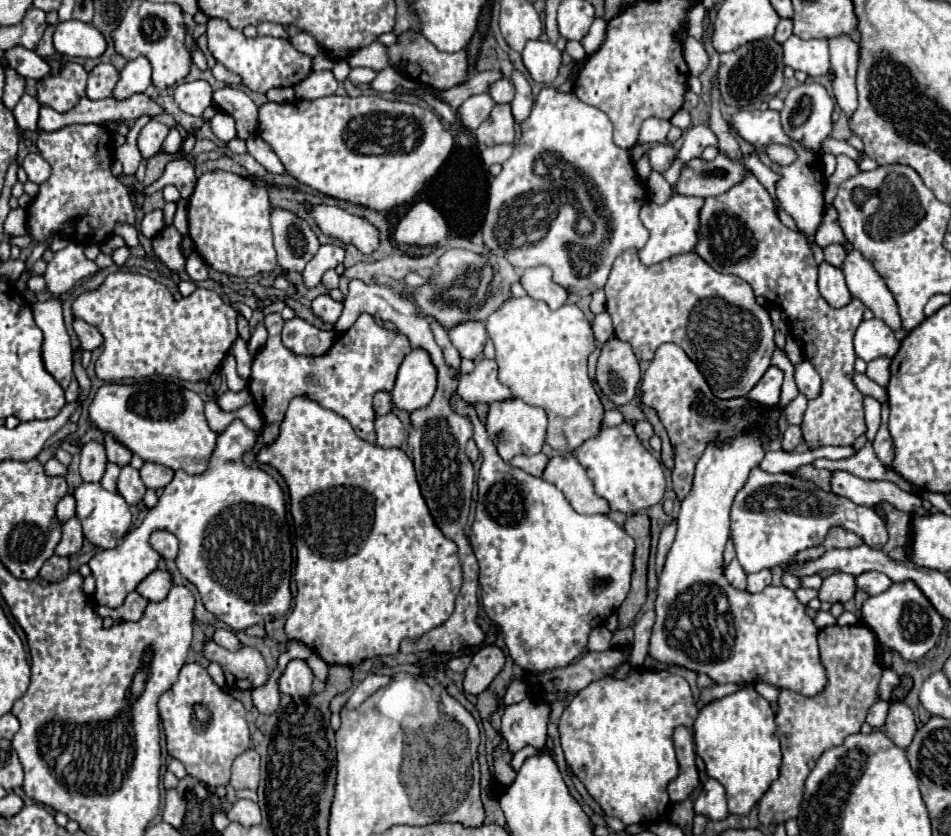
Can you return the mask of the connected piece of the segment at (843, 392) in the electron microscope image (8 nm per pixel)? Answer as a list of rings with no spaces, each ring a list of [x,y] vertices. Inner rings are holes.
[[[748,173],[740,185],[704,201],[694,253],[718,273],[732,273],[750,283],[756,297],[780,305],[788,317],[792,335],[802,339],[806,361],[812,361],[822,377],[822,393],[808,401],[802,421],[802,433],[808,447],[852,445],[858,435],[866,433],[862,409],[864,397],[852,383],[856,361],[852,337],[866,307],[862,301],[852,299],[846,307],[834,309],[822,299],[816,285],[816,261],[808,241],[776,217],[770,193],[752,173]]]

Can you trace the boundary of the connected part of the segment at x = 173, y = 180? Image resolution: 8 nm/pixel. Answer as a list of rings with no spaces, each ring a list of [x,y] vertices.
[[[188,133],[186,147],[180,149],[180,157],[178,159],[172,159],[166,165],[162,177],[156,183],[152,183],[150,187],[144,189],[146,195],[152,195],[154,191],[164,189],[166,185],[174,185],[180,191],[182,199],[190,199],[190,195],[194,191],[194,185],[196,185],[196,175],[194,175],[194,167],[186,161],[186,155],[192,151],[194,143],[196,143],[196,135],[194,133]]]

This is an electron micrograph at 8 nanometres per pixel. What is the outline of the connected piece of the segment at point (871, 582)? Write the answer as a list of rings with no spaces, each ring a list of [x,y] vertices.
[[[868,571],[868,573],[862,573],[856,577],[856,585],[858,585],[858,589],[866,591],[868,595],[878,595],[892,585],[892,579],[886,577],[884,573]]]

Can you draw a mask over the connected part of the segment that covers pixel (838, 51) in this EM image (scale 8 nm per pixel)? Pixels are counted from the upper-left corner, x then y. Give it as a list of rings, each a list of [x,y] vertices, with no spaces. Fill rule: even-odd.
[[[848,35],[828,39],[830,45],[830,63],[832,63],[832,87],[838,105],[850,117],[856,111],[856,65],[858,65],[858,43],[852,41]]]

